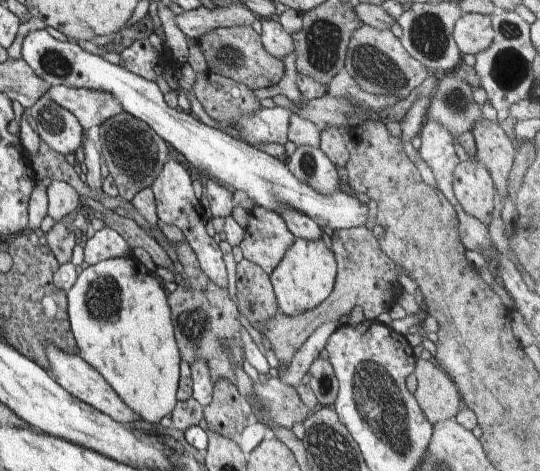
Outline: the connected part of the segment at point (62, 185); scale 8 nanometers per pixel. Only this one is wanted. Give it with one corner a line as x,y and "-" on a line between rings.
51,181
47,187
48,211
47,214
59,222
69,212
74,212
83,207
83,199
77,194
77,190
63,181

